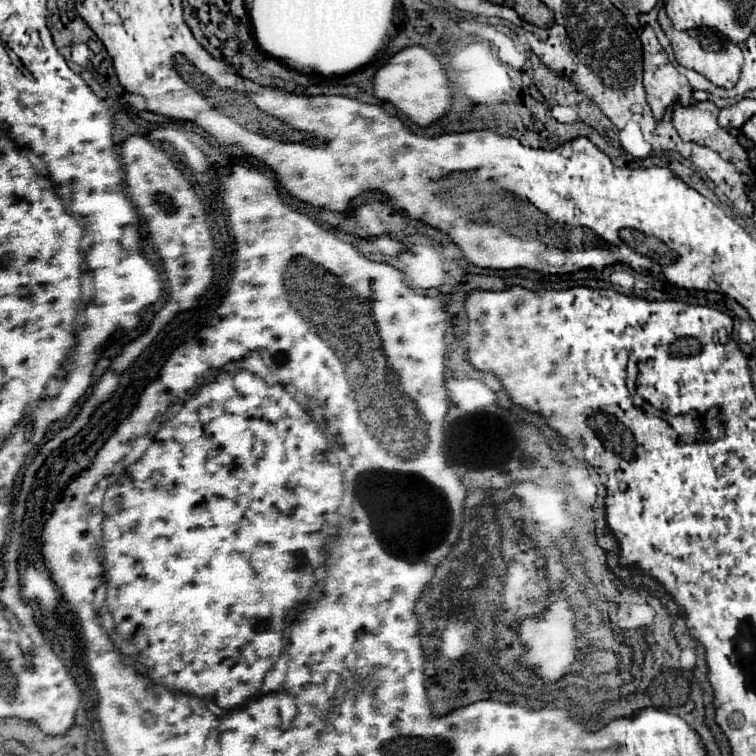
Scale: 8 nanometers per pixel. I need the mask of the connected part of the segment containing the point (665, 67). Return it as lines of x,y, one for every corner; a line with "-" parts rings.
645,27
641,43
643,43
643,85
647,91
647,103
653,111
653,117
661,121
667,107
675,103
691,105
693,89
685,75
677,73
677,69
669,63
669,57
663,51
651,27

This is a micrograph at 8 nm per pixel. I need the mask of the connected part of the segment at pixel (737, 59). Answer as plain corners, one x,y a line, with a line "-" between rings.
663,9
659,11
659,23
661,23
661,29
665,31
667,39
671,41
671,47
673,47
673,53
675,53
675,59
679,65
701,73
705,79
709,79
717,87
723,87
723,89
735,87
735,83
739,79
741,65
743,65
743,53
733,41
729,41
725,35
721,35
719,31
709,29
709,27
677,31
677,29
673,29
673,25
667,19

